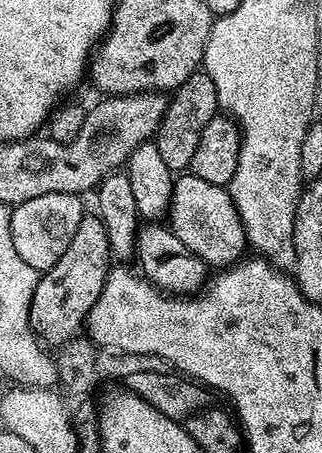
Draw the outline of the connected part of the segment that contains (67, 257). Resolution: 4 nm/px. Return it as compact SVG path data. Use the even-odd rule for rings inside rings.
M97 214L82 215L63 258L40 273L29 311L29 325L34 333L42 341L50 340L53 346L60 346L76 337L89 319L91 306L95 306L103 290L110 267L111 255L103 222Z

